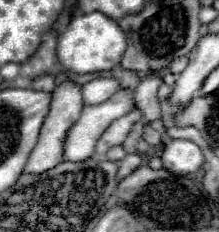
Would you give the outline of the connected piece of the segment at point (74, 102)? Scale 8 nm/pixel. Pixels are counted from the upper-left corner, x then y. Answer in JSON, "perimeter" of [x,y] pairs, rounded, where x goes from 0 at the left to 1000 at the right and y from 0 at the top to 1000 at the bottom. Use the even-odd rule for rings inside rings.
{"perimeter":[[[283,358],[237,401],[237,461],[192,539],[174,616],[128,677],[119,746],[201,746],[292,694],[292,573],[365,513],[365,470],[384,461],[347,358]]]}

